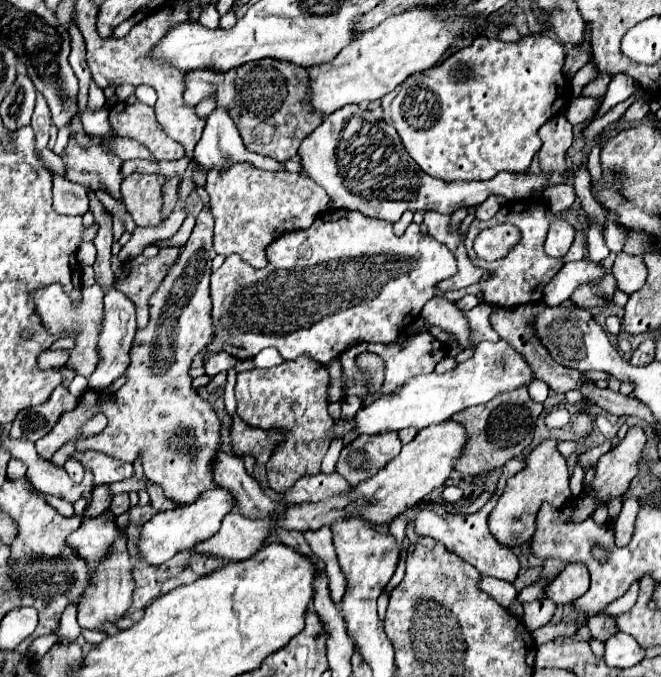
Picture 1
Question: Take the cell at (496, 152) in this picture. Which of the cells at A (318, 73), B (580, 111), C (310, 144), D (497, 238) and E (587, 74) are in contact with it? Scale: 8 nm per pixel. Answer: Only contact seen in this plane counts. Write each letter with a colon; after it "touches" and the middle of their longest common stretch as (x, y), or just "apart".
A: touches (406, 79)
B: touches (565, 104)
C: touches (436, 176)
D: apart
E: touches (570, 89)

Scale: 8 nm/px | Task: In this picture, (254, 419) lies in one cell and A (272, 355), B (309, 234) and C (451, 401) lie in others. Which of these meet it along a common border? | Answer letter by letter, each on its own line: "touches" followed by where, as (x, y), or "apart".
A: touches (271, 367)
B: touches (307, 356)
C: touches (329, 430)

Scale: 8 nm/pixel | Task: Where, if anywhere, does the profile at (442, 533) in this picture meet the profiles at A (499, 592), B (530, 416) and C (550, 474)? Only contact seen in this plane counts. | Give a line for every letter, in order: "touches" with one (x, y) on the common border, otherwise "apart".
A: touches (497, 578)
B: touches (512, 458)
C: touches (496, 504)

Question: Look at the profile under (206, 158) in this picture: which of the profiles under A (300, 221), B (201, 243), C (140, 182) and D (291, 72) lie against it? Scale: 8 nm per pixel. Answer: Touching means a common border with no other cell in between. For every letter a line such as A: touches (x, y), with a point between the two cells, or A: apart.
A: touches (251, 164)
B: apart
C: apart
D: touches (241, 137)

